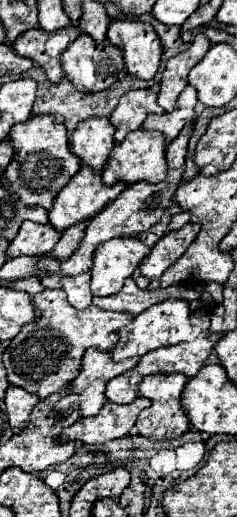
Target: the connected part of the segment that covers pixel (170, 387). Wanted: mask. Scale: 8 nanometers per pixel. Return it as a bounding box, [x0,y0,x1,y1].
[136,373,188,441]

